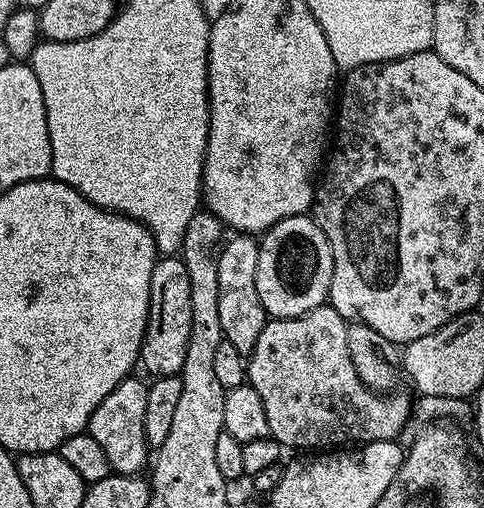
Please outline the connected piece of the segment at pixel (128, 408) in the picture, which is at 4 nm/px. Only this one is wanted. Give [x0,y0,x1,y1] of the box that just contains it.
[87,377,151,475]

